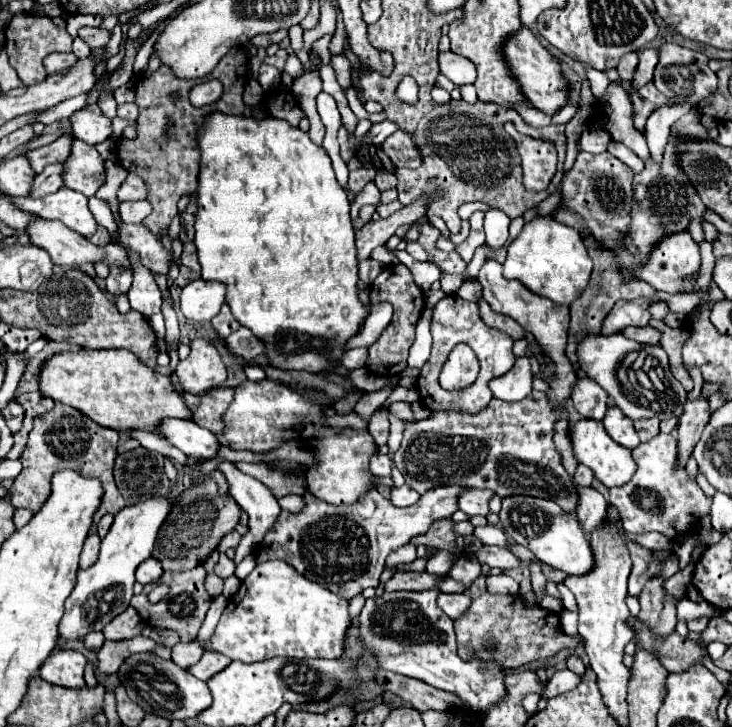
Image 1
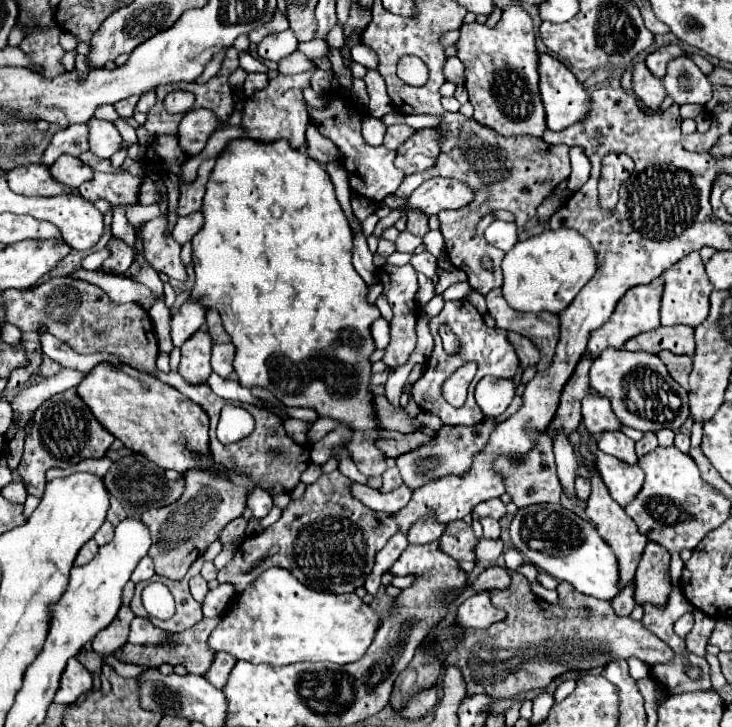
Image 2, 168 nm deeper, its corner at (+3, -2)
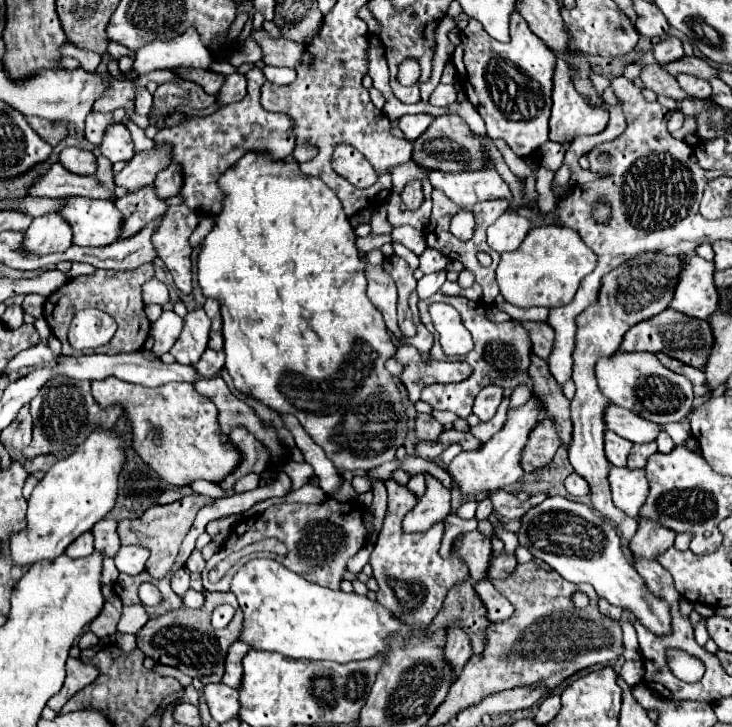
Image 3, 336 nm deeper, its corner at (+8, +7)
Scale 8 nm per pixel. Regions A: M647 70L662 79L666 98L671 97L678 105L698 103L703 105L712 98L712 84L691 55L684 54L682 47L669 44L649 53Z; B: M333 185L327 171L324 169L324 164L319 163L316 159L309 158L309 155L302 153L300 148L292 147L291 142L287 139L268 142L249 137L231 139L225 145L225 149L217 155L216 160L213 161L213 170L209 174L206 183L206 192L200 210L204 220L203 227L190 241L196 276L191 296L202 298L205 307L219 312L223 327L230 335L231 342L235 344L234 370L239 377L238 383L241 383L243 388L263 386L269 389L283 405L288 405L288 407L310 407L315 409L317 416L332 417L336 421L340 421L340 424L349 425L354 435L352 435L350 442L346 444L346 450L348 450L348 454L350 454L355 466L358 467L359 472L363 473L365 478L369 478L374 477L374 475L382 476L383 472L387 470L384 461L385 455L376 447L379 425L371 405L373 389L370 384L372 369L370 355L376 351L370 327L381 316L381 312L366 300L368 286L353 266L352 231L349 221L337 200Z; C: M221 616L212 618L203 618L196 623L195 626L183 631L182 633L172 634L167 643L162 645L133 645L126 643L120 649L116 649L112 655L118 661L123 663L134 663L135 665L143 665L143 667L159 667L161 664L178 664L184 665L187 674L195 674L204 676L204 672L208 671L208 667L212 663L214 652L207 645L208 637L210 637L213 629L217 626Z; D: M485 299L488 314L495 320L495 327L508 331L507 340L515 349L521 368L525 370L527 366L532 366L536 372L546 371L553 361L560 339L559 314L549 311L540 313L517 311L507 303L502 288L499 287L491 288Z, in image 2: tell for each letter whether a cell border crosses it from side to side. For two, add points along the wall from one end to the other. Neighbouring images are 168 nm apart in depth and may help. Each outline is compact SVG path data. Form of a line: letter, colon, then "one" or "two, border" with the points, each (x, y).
A: two, border (683, 54), (676, 55), (666, 63), (662, 78)
B: one
C: one
D: two, border (508, 331), (515, 330), (526, 336), (534, 344), (539, 354), (535, 366)

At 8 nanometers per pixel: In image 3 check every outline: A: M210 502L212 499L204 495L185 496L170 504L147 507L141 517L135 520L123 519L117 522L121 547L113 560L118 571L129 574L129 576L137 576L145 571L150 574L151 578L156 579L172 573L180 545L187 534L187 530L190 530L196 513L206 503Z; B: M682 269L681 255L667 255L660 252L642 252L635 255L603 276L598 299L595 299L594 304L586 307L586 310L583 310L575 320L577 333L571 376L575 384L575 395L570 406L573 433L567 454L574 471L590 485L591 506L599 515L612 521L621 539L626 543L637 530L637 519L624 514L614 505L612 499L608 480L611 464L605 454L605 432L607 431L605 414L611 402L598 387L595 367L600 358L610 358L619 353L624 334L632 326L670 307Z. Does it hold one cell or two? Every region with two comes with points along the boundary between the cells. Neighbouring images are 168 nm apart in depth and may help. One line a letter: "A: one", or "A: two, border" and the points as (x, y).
A: two, border (121, 545), (141, 545), (147, 551), (148, 556), (145, 561), (145, 570)
B: one

